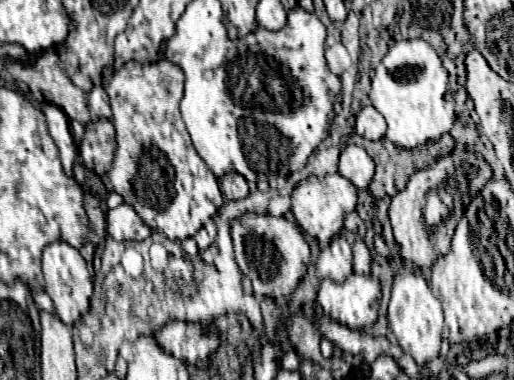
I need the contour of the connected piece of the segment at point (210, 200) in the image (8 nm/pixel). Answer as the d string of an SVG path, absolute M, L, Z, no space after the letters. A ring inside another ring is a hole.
M168 60L154 64L126 62L108 78L106 92L110 96L118 148L104 180L152 230L162 232L170 240L194 236L218 212L222 196L216 176L198 156L180 116L184 92L182 70ZM166 152L174 152L174 164Z

